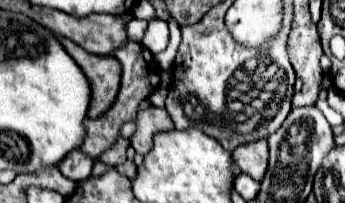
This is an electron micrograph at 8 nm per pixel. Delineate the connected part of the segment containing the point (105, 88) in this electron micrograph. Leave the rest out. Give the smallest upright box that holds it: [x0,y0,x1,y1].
[59,37,121,119]

